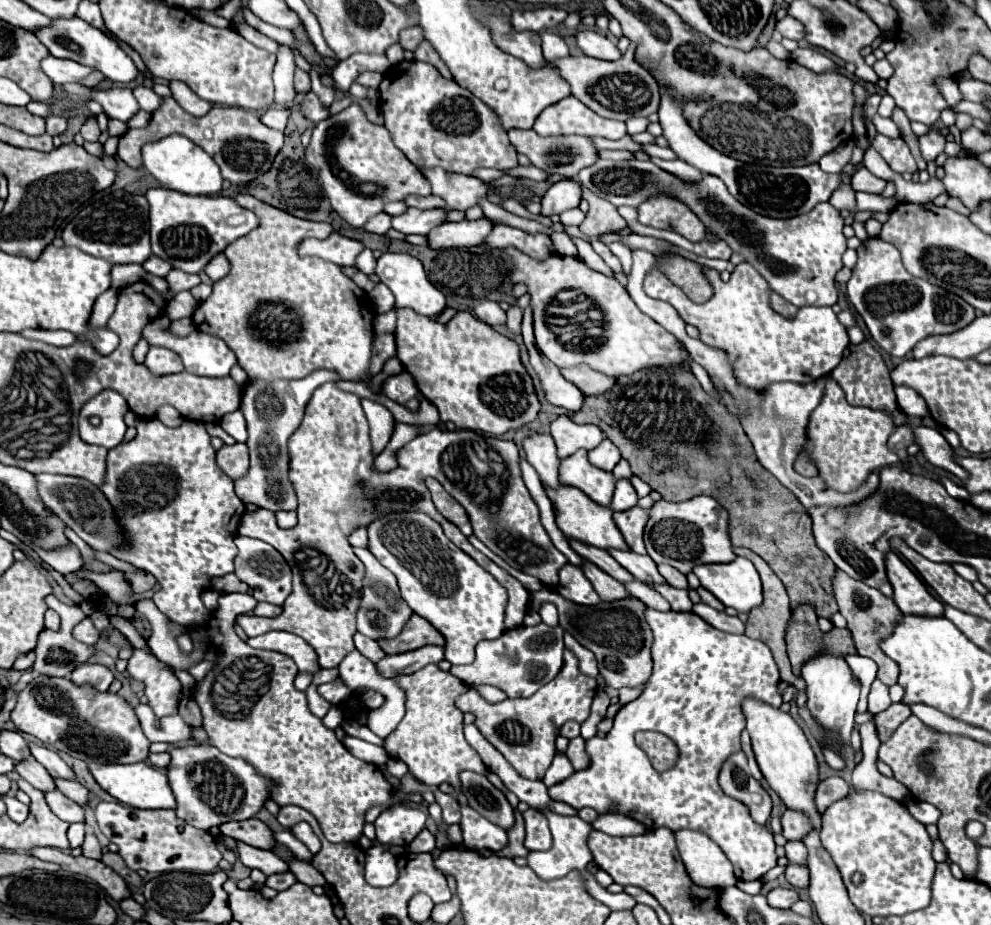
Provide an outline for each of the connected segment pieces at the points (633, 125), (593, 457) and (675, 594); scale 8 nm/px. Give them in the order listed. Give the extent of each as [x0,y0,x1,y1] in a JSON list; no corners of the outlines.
[[626,116,649,135],[588,440,620,472],[656,584,692,612]]

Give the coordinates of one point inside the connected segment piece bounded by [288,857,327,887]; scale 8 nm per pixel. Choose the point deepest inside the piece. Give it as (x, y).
(305, 873)

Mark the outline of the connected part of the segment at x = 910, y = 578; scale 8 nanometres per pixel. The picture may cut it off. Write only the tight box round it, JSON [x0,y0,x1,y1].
[886,552,944,616]

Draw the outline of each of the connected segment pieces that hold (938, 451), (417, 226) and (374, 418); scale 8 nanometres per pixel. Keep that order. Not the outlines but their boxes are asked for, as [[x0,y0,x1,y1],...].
[[914,426,968,480],[392,208,448,234],[361,399,394,454]]

